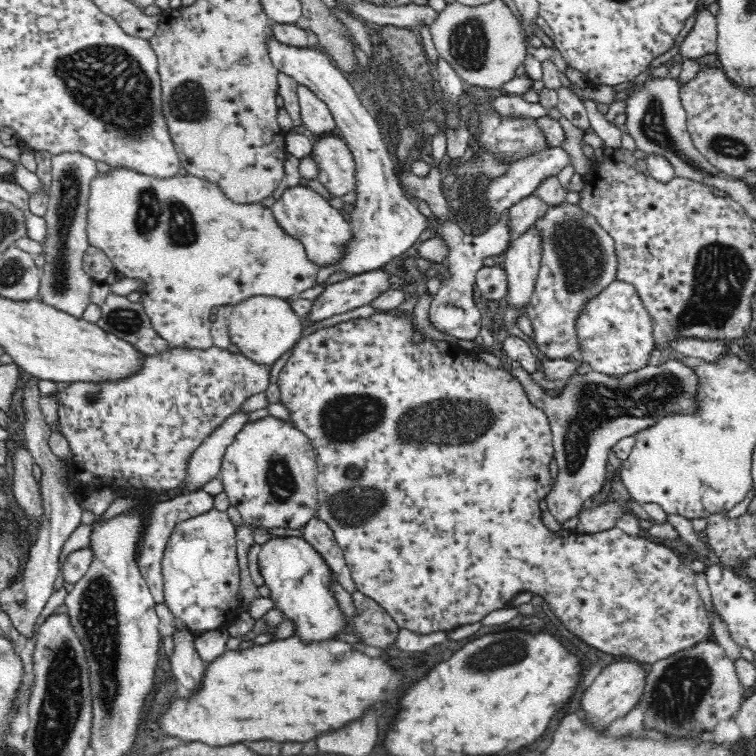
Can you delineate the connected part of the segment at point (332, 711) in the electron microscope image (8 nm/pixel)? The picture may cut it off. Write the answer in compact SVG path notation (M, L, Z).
M294 636L286 638L286 640L274 640L262 646L254 646L248 650L226 650L224 654L220 654L216 660L207 663L202 684L196 692L190 692L188 698L176 698L169 703L169 708L162 716L159 717L159 726L165 733L165 736L178 736L182 740L198 740L210 746L228 746L228 744L236 744L236 742L244 742L246 738L256 742L256 740L276 740L276 742L308 742L314 740L316 736L324 734L324 732L332 732L338 730L354 720L360 720L360 716L364 716L366 710L370 708L384 708L390 700L394 700L398 696L398 692L404 688L404 676L390 668L388 662L384 662L379 657L370 657L361 651L352 648L348 642L344 640L326 640L320 643L304 643L298 637Z

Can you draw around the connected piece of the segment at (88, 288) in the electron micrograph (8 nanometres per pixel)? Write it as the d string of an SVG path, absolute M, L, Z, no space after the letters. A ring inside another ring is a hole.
M80 152L56 153L52 156L52 181L49 205L44 220L48 236L42 245L45 264L41 275L40 300L58 310L81 318L91 303L91 292L96 281L82 267L82 258L89 247L87 240L88 198L90 182L99 176L97 162Z

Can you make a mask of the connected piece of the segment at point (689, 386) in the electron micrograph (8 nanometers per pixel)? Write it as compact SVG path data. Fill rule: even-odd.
M669 359L660 365L646 365L635 371L622 378L595 371L584 376L575 373L562 387L562 392L554 397L546 394L546 390L522 367L510 370L512 377L516 376L522 383L532 404L541 408L549 418L558 474L545 500L549 512L561 524L578 516L584 502L602 490L606 482L608 452L619 440L649 429L664 416L696 412L698 378L690 364Z

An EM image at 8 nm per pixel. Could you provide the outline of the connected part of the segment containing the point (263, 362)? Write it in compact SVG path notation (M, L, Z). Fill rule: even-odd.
M252 296L252 298L247 298L233 305L233 310L227 319L227 327L230 340L239 352L260 366L272 366L303 337L301 318L292 309L290 301L274 296Z

